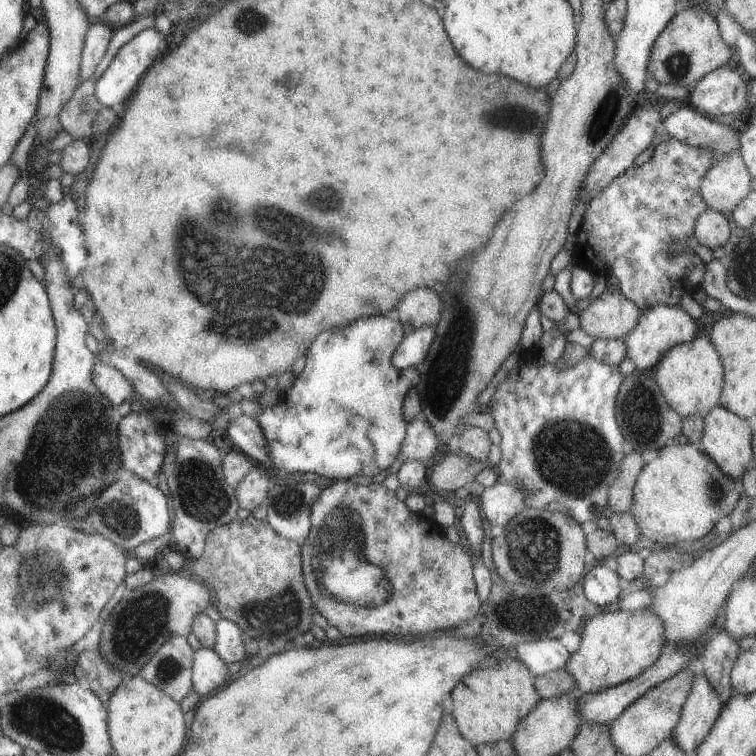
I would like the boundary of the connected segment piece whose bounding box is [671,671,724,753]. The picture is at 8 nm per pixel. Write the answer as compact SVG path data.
M697 671L692 690L683 704L680 720L671 732L676 746L687 753L695 751L717 722L723 705L708 679Z

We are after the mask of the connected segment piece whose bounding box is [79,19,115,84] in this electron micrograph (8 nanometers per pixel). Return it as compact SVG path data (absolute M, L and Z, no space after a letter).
M99 19L91 21L81 52L79 84L84 79L92 76L94 70L96 70L96 66L98 66L98 63L102 60L106 49L108 48L110 38L114 36L114 33L114 28L108 23L100 21Z

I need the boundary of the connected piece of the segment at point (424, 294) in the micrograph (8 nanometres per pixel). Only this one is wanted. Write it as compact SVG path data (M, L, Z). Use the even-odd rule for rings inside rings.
M422 287L407 292L389 313L403 325L434 327L438 324L443 311L443 300L430 287Z

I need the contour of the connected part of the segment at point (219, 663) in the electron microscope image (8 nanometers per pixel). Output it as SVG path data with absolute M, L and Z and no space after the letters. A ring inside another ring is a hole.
M202 647L193 656L193 689L199 696L216 692L222 684L226 684L232 675L228 671L228 663L224 662L212 649Z

